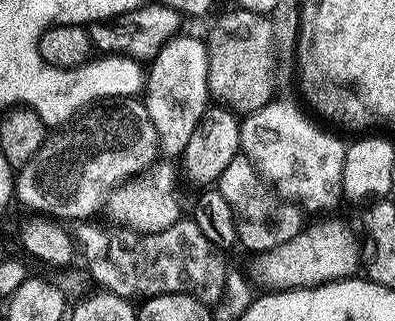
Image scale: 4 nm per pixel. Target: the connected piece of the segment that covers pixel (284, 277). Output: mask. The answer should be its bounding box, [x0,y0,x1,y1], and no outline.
[268,221,358,290]

